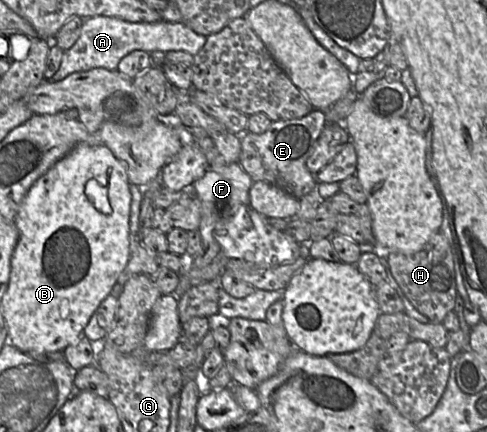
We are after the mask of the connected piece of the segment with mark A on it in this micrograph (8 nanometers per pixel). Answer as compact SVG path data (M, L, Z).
M95 16L85 19L76 43L64 51L59 70L50 81L57 82L75 72L85 72L94 68L117 70L120 60L135 50L148 53L153 51L185 51L195 56L206 43L206 36L197 34L181 23L161 20L155 23L132 23L116 17Z

